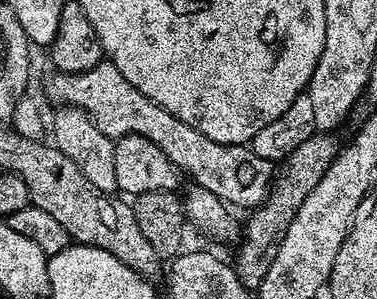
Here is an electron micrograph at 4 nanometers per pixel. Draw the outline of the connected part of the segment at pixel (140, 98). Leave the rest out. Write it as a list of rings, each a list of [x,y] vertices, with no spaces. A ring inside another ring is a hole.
[[[102,62],[89,72],[53,71],[51,75],[48,92],[57,100],[55,103],[69,108],[83,108],[102,134],[115,138],[133,132],[142,134],[142,138],[150,138],[150,142],[154,142],[191,183],[210,190],[210,194],[229,206],[237,204],[240,208],[251,210],[260,207],[267,198],[274,179],[273,161],[258,158],[251,147],[243,144],[223,144],[214,142],[214,138],[206,138],[206,134],[174,118],[174,114],[162,110],[162,106],[130,86],[130,82],[118,74],[111,62]]]

